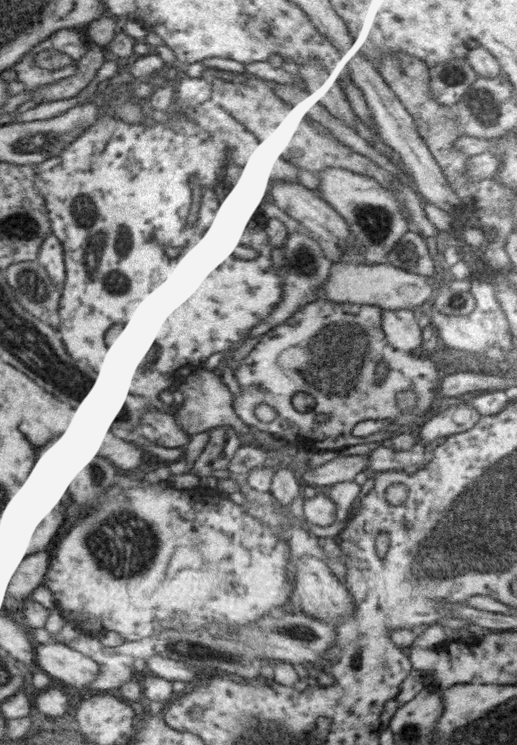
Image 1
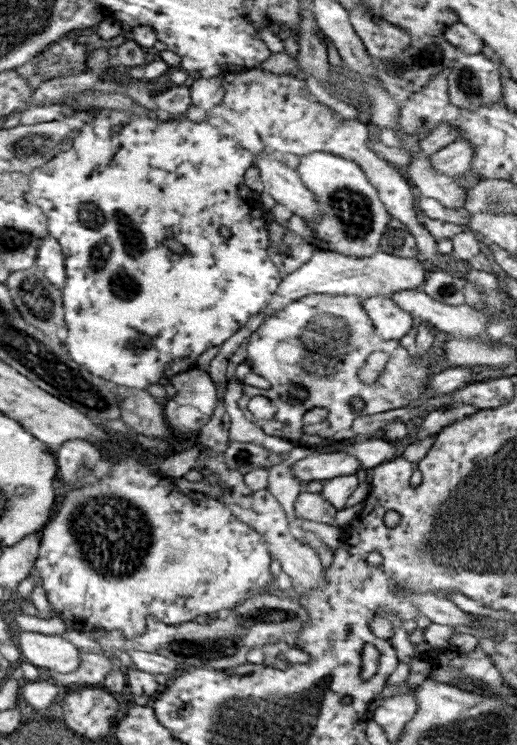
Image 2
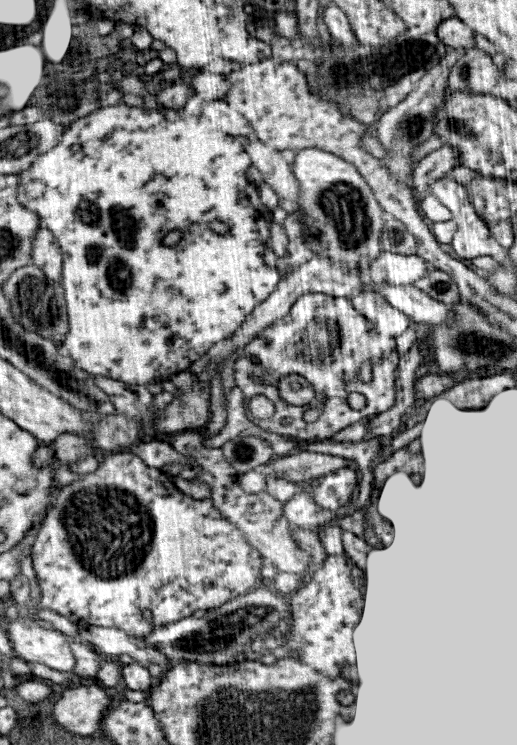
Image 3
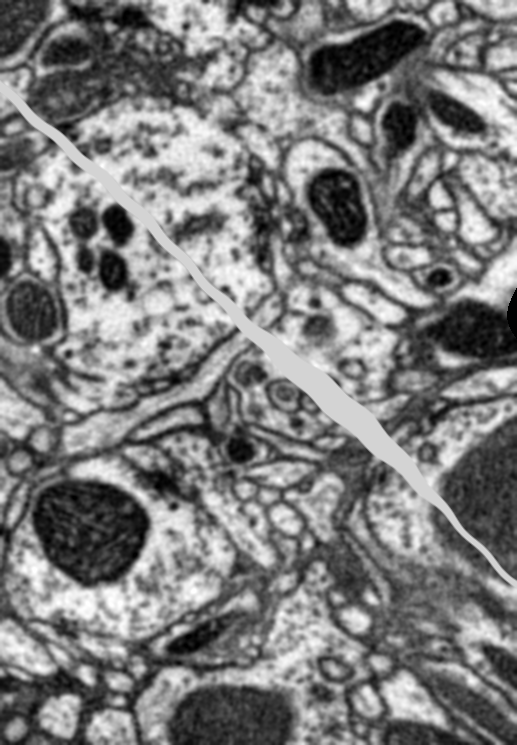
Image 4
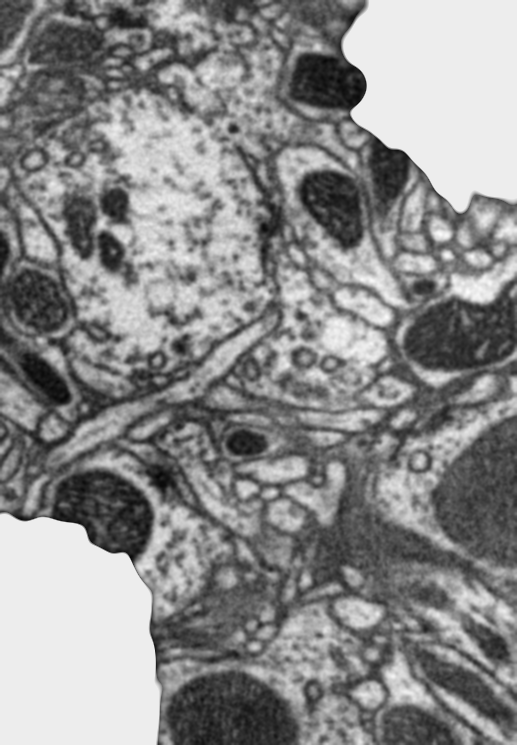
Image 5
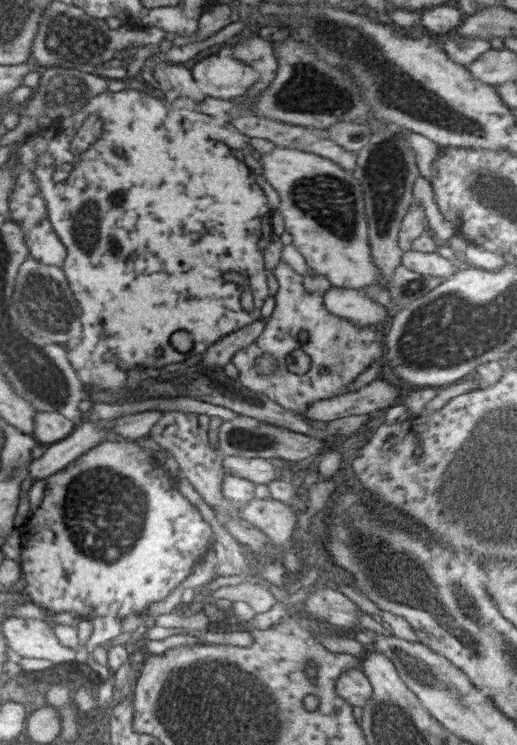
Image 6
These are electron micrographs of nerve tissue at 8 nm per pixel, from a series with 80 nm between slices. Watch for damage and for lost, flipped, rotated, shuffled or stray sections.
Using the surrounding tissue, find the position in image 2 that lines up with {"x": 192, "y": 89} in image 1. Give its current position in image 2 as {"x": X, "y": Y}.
{"x": 203, "y": 98}

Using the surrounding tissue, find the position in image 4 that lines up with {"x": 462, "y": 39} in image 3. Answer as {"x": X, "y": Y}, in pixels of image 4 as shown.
{"x": 458, "y": 24}

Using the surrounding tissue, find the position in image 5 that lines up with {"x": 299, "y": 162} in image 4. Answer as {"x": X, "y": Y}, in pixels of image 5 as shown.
{"x": 299, "y": 168}

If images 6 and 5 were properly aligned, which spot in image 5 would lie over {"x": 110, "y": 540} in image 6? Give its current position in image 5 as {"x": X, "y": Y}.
{"x": 104, "y": 541}

